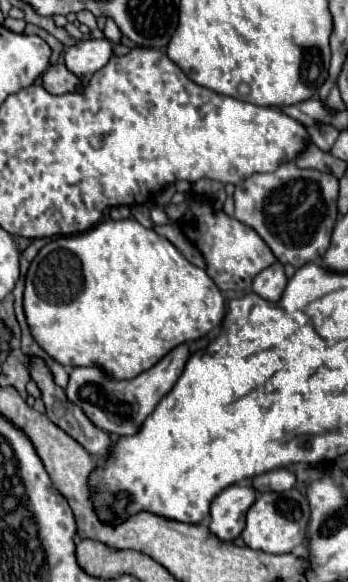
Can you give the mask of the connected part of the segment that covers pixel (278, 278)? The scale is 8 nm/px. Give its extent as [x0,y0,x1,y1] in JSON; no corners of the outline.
[252,263,288,303]

